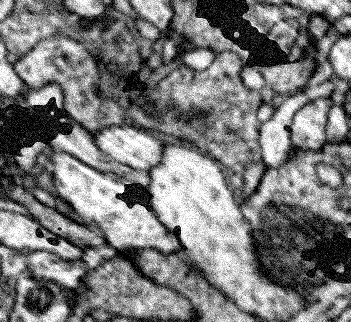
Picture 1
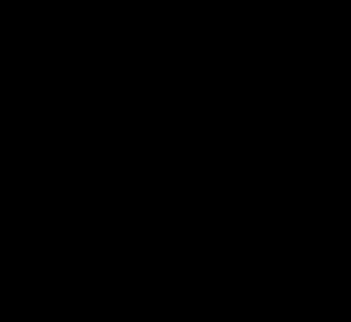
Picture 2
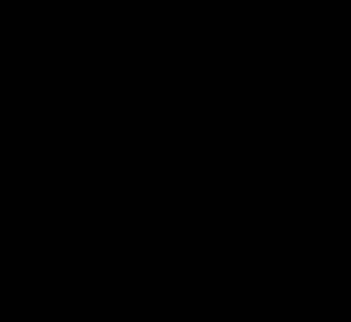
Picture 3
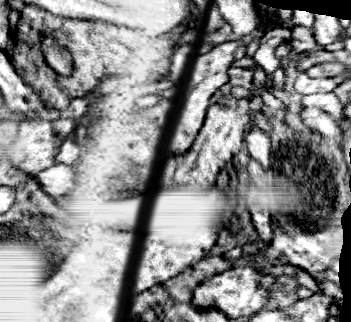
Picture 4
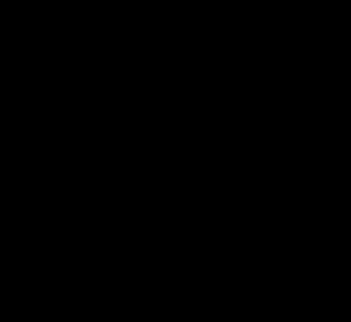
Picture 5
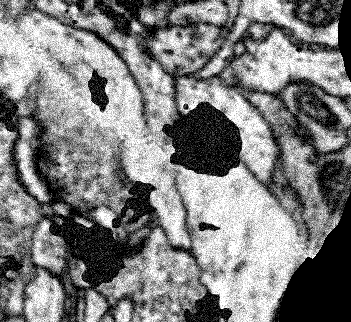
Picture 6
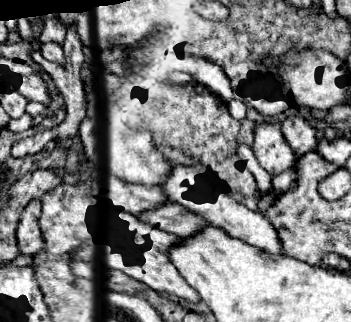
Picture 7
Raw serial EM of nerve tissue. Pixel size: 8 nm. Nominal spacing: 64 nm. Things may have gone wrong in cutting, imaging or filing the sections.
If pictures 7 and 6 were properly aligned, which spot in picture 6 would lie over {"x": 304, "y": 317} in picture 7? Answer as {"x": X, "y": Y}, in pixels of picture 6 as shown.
{"x": 261, "y": 288}

